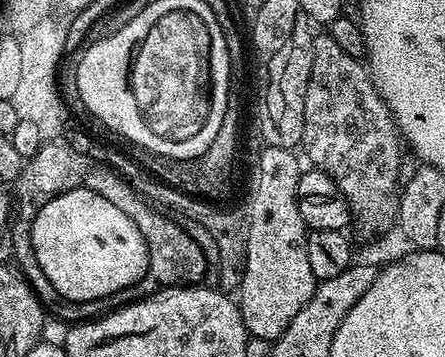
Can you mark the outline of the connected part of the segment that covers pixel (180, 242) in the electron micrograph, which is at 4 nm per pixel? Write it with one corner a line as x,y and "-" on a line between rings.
89,165
83,189
98,192
98,196
110,200
110,204
114,204
114,208
126,212
126,216
130,216
130,220
134,220
134,224
138,224
138,228
144,234
144,241
148,243
147,277
153,278
158,284
157,287
171,288
203,283
208,264
202,248
184,231
183,225
179,221
176,223
174,219
167,218
164,214
152,214
151,205
141,205
140,202
136,202
136,199
132,198
131,190
124,187
123,182
116,178
111,165

